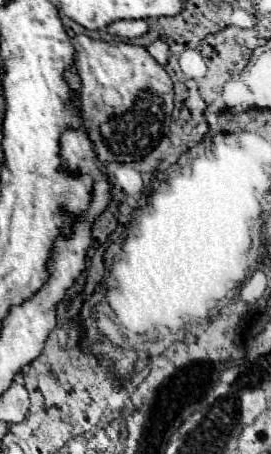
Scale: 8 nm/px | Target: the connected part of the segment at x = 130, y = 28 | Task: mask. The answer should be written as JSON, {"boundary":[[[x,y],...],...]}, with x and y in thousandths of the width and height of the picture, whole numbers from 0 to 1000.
{"boundary":[[[506,42],[506,46],[424,46],[424,51],[410,51],[395,59],[395,68],[402,68],[402,77],[424,77],[424,81],[506,86],[506,81],[528,81],[550,68],[550,55],[528,42]]]}

